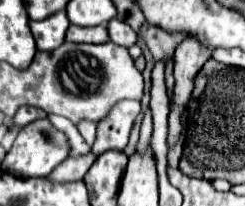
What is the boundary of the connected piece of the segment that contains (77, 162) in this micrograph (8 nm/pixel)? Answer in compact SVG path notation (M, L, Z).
M93 153L79 155L79 157L67 157L67 161L63 161L63 163L51 173L49 179L51 179L51 181L77 181L77 179L83 179L95 159L97 159L97 157L95 157Z

